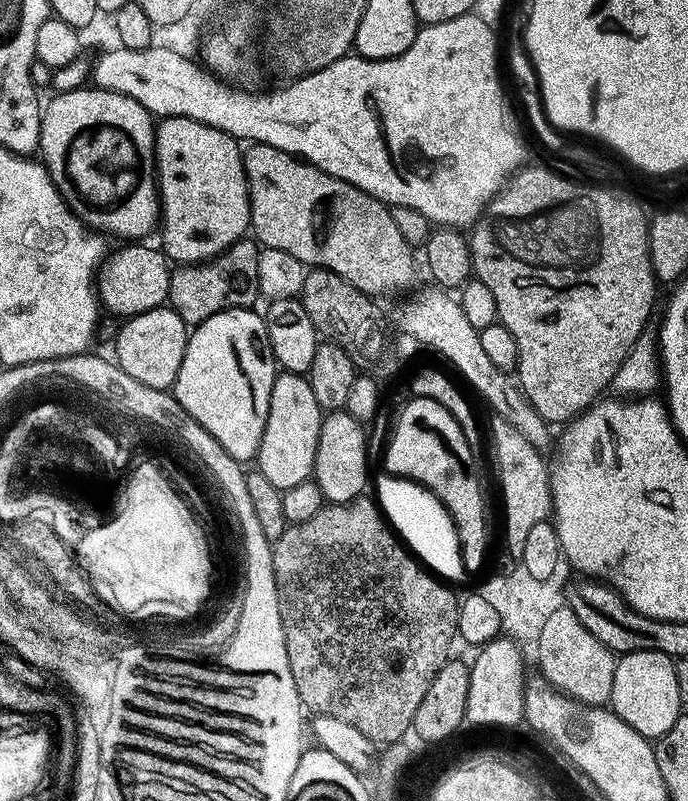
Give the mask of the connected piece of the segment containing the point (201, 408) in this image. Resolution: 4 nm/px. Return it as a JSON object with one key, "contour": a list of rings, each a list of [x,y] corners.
{"contour":[[[231,308],[225,312],[214,314],[214,318],[206,318],[206,322],[195,325],[191,329],[186,354],[182,358],[182,370],[178,370],[178,378],[174,385],[174,395],[189,414],[200,423],[205,430],[214,436],[221,443],[223,450],[232,455],[234,459],[241,462],[255,461],[256,452],[260,449],[262,442],[262,430],[266,430],[266,414],[270,410],[270,390],[274,386],[278,375],[278,365],[272,359],[272,353],[268,350],[268,325],[265,317],[256,313],[252,308]]]}

